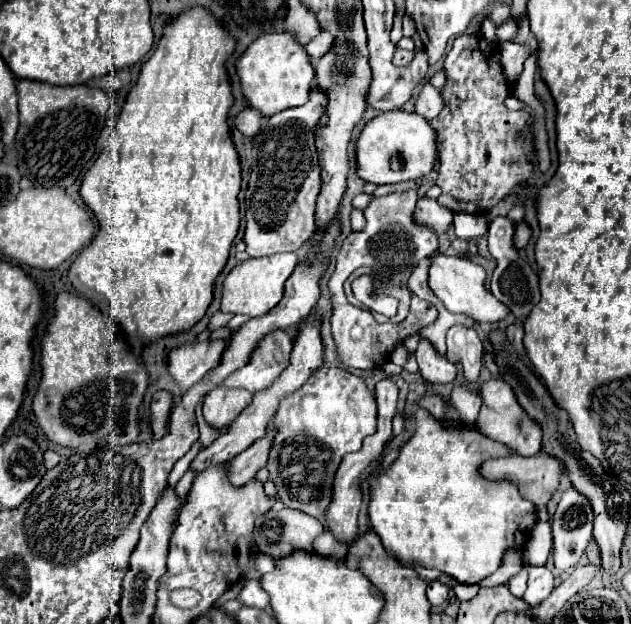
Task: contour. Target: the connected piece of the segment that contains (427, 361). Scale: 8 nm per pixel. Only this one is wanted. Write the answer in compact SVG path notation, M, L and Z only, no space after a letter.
M420 340L416 360L420 366L420 374L428 384L448 384L456 380L456 364L452 364L446 356L440 356L430 342Z

